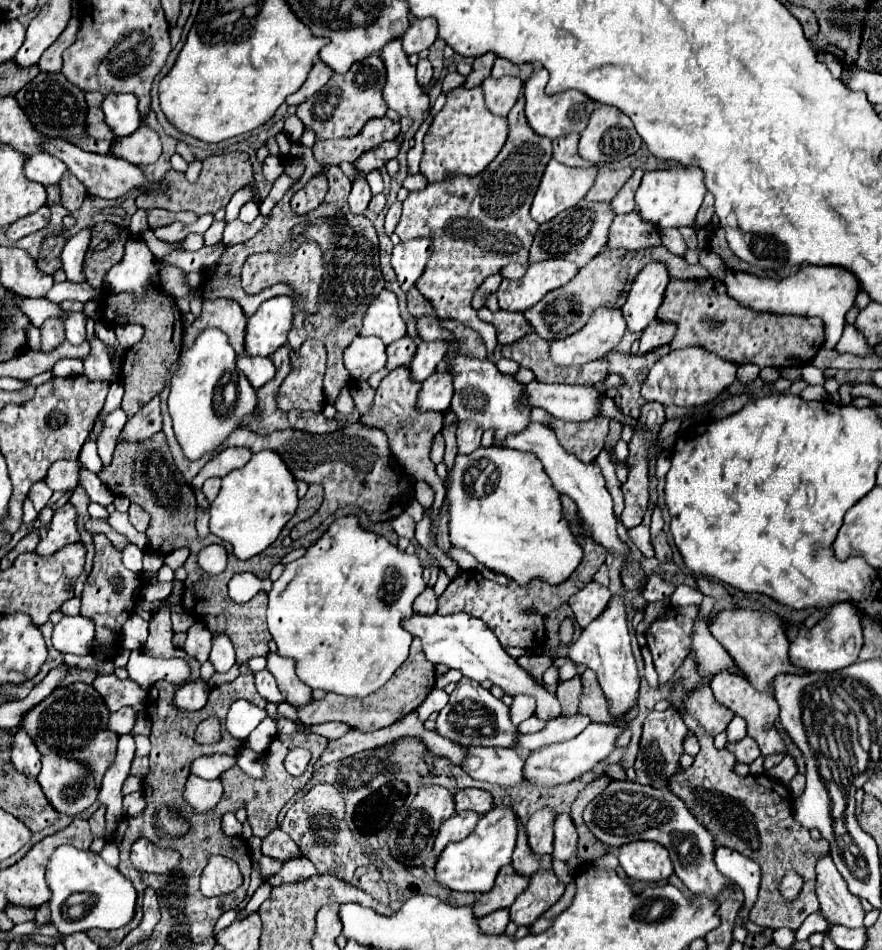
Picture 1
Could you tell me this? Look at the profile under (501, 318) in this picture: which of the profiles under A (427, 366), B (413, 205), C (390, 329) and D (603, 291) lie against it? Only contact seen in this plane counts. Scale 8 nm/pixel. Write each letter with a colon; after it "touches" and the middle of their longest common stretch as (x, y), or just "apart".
A: apart
B: touches (488, 323)
C: apart
D: touches (527, 321)

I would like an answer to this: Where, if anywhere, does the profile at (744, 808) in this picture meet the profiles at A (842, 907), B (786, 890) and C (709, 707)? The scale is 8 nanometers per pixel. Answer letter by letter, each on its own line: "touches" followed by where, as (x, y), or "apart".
A: touches (815, 879)
B: touches (779, 883)
C: touches (697, 721)

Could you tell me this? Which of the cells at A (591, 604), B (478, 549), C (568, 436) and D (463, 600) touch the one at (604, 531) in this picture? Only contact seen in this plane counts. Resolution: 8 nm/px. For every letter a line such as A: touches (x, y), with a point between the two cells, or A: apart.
A: apart
B: touches (537, 458)
C: touches (565, 449)
D: touches (572, 501)

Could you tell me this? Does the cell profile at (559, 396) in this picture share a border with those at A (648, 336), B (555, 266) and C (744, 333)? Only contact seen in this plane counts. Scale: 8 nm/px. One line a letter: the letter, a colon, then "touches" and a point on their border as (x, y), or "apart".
A: apart
B: apart
C: apart

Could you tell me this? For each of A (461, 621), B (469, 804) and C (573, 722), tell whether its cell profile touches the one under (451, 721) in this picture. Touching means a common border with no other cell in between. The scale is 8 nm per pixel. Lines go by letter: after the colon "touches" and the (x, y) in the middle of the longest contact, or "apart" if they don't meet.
A: touches (472, 679)
B: apart
C: touches (516, 740)

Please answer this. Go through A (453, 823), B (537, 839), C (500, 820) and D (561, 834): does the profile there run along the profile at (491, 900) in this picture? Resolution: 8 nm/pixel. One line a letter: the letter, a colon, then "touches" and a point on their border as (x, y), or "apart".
A: apart
B: apart
C: touches (495, 878)
D: apart

